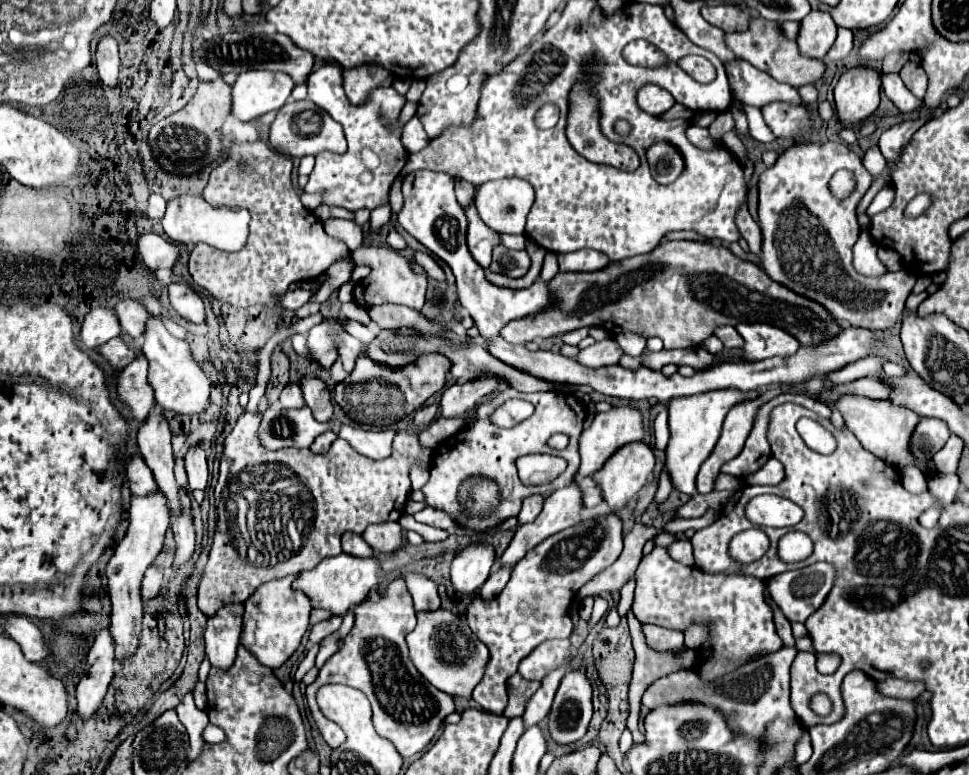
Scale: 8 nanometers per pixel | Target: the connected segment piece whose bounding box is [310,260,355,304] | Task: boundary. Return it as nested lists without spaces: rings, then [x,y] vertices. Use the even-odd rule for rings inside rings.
[[[340,260],[332,264],[325,272],[326,281],[324,281],[320,289],[311,296],[310,301],[319,304],[323,303],[335,290],[347,282],[351,278],[355,267],[355,264],[352,264],[352,262],[353,261],[350,260]]]

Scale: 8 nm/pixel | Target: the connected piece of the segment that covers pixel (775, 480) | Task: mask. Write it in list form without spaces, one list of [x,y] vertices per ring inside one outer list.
[[[770,457],[764,467],[760,467],[754,475],[748,475],[746,481],[750,485],[778,485],[784,479],[784,467],[778,459]]]

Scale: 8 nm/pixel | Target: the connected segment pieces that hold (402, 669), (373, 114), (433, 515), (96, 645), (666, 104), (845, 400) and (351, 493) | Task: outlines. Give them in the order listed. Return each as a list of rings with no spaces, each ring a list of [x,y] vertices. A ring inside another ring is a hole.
[[[402,577],[394,579],[384,589],[384,593],[378,595],[378,599],[368,597],[362,603],[358,603],[354,607],[354,613],[354,629],[342,641],[340,649],[324,663],[318,679],[306,687],[306,699],[312,717],[318,725],[322,739],[332,749],[340,747],[346,735],[334,721],[328,721],[322,715],[316,703],[316,691],[326,683],[350,685],[354,689],[360,689],[368,697],[372,705],[372,721],[376,733],[388,739],[404,759],[414,757],[426,749],[426,745],[432,741],[438,727],[442,725],[444,717],[454,713],[454,697],[426,683],[426,679],[422,679],[422,675],[416,671],[408,657],[404,637],[416,627],[416,615],[410,591],[406,589],[406,581]]]
[[[326,63],[310,75],[308,99],[328,111],[330,117],[334,117],[334,121],[344,127],[348,151],[342,155],[332,151],[318,153],[314,171],[310,173],[310,181],[306,183],[304,191],[322,191],[326,205],[344,207],[348,211],[356,211],[362,207],[374,209],[388,201],[388,191],[408,159],[408,153],[400,141],[402,123],[398,121],[406,99],[392,87],[380,87],[372,91],[370,101],[366,105],[350,107],[342,89],[342,69],[334,63]]]
[[[424,507],[422,511],[418,511],[416,521],[432,525],[432,527],[438,527],[438,529],[446,529],[446,531],[460,529],[460,525],[452,519],[450,513],[442,511],[442,509],[434,509],[434,507]]]
[[[110,629],[98,631],[86,657],[84,675],[76,687],[80,719],[92,717],[106,695],[116,667],[114,649],[114,637],[110,635]]]
[[[644,85],[638,91],[638,105],[650,115],[660,115],[674,105],[674,99],[666,89],[658,85]]]
[[[844,395],[836,403],[836,407],[842,413],[846,425],[856,435],[856,439],[862,443],[862,447],[870,449],[884,463],[896,465],[896,469],[902,469],[906,465],[916,465],[926,477],[936,473],[936,467],[934,467],[932,461],[918,463],[918,459],[914,459],[914,455],[910,455],[908,441],[910,441],[910,435],[914,433],[914,427],[920,421],[920,417],[914,415],[914,411],[898,407],[898,405],[892,405],[890,401],[876,401],[876,399],[866,399],[866,397],[858,397],[858,395]]]
[[[244,413],[238,419],[238,423],[234,425],[234,429],[230,431],[230,435],[224,439],[224,451],[222,451],[222,459],[220,459],[220,477],[218,477],[218,485],[216,485],[216,497],[220,501],[218,503],[220,521],[216,523],[214,543],[208,553],[208,563],[204,567],[204,573],[202,573],[202,579],[198,585],[198,607],[208,617],[212,617],[226,603],[244,603],[266,581],[280,579],[286,575],[296,575],[304,569],[316,567],[326,557],[340,555],[342,553],[342,549],[340,549],[342,533],[350,531],[350,533],[362,535],[368,525],[390,521],[390,519],[398,521],[404,511],[404,505],[408,501],[408,495],[410,495],[410,477],[408,477],[410,467],[414,463],[430,465],[430,457],[432,457],[430,451],[424,451],[420,447],[418,435],[406,433],[406,431],[396,433],[394,443],[392,443],[392,453],[390,453],[390,457],[386,457],[382,461],[372,461],[368,457],[358,455],[348,443],[344,443],[344,439],[336,439],[332,443],[330,451],[322,453],[322,455],[314,455],[310,449],[268,451],[258,441],[256,431],[258,431],[260,419],[262,419],[262,413],[256,413],[256,415]],[[250,465],[272,465],[272,475],[292,475],[292,481],[288,487],[278,491],[278,493],[284,493],[284,495],[278,495],[280,503],[282,503],[280,529],[274,533],[258,531],[258,533],[254,533],[252,539],[244,539],[236,527],[236,521],[234,521],[236,517],[228,517],[226,507],[224,507],[226,497],[220,497],[220,493],[230,489],[234,467],[250,467]]]

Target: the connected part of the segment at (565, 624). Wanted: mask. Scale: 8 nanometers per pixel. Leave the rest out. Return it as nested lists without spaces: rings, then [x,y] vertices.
[[[616,513],[594,515],[594,519],[586,519],[586,521],[578,523],[576,527],[568,527],[566,531],[550,535],[550,539],[544,539],[538,547],[534,547],[534,551],[528,551],[526,557],[520,559],[514,565],[508,585],[494,599],[482,599],[480,593],[472,595],[472,601],[466,609],[466,619],[468,619],[470,629],[490,649],[490,661],[486,665],[484,677],[474,687],[474,693],[472,693],[472,699],[484,711],[494,713],[494,715],[504,713],[504,707],[508,703],[506,681],[510,679],[510,675],[514,675],[518,671],[518,663],[526,655],[530,655],[530,651],[536,645],[540,645],[546,639],[566,639],[566,637],[570,637],[570,633],[572,633],[572,619],[570,619],[570,613],[568,613],[570,603],[576,597],[578,589],[588,579],[592,579],[596,573],[600,573],[602,569],[606,569],[608,565],[612,565],[618,559],[618,555],[622,551],[620,533],[622,533],[622,521]]]

